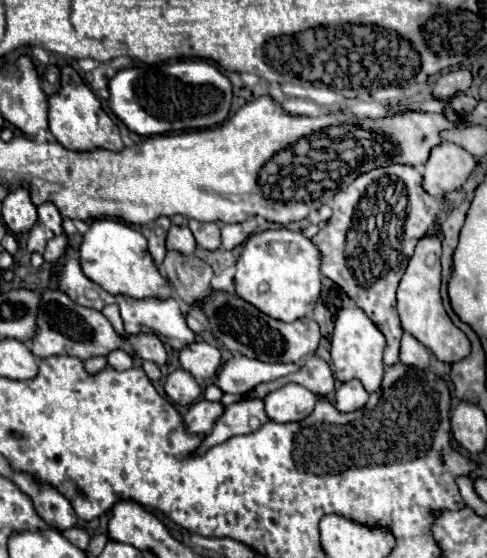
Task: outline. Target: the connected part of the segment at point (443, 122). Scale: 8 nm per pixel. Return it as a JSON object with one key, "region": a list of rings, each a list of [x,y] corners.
{"region":[[[418,112],[386,118],[386,132],[394,132],[394,140],[398,140],[398,162],[412,166],[424,164],[428,160],[430,150],[442,142],[442,138],[438,136],[440,130],[452,126],[464,128],[466,124],[452,124],[444,118],[444,114]]]}

